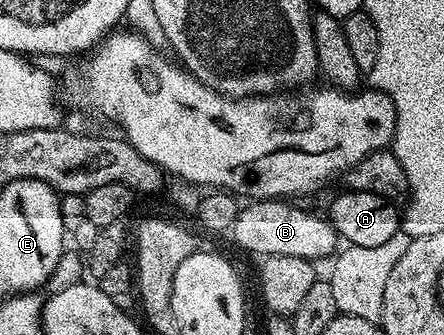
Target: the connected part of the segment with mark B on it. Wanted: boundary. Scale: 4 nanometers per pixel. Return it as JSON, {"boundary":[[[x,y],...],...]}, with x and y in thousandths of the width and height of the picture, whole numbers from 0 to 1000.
{"boundary":[[[572,594],[547,609],[532,642],[523,704],[541,740],[581,755],[583,770],[667,761],[709,785],[723,782],[723,767],[750,770],[766,731],[761,696],[732,645],[714,648],[644,594]]]}

